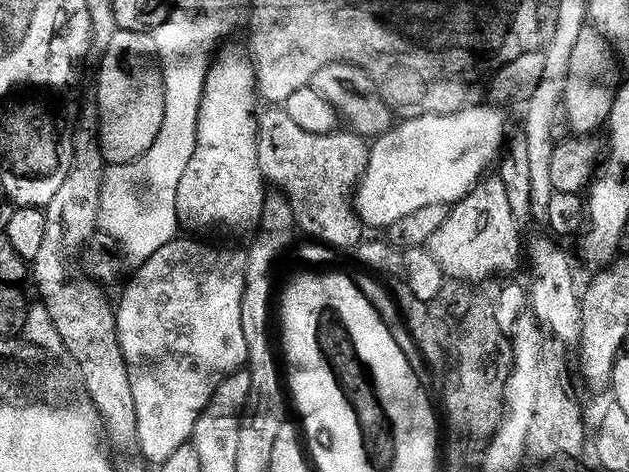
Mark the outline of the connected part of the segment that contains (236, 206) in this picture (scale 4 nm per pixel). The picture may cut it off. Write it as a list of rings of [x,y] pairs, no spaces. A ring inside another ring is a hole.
[[[228,44],[220,45],[215,57],[211,59],[211,67],[207,70],[205,84],[203,85],[203,95],[201,96],[201,104],[197,112],[197,132],[195,133],[193,156],[189,160],[189,165],[185,167],[185,172],[181,172],[181,180],[177,180],[177,188],[175,189],[175,215],[179,217],[180,227],[187,232],[199,232],[195,230],[248,230],[248,232],[251,232],[255,230],[259,223],[259,217],[262,214],[262,204],[265,197],[265,189],[263,190],[263,186],[265,187],[265,179],[259,170],[259,161],[257,160],[259,128],[257,125],[257,109],[255,110],[255,102],[257,103],[255,73],[251,67],[251,59],[248,58],[246,49],[244,49],[242,45],[227,45]]]

